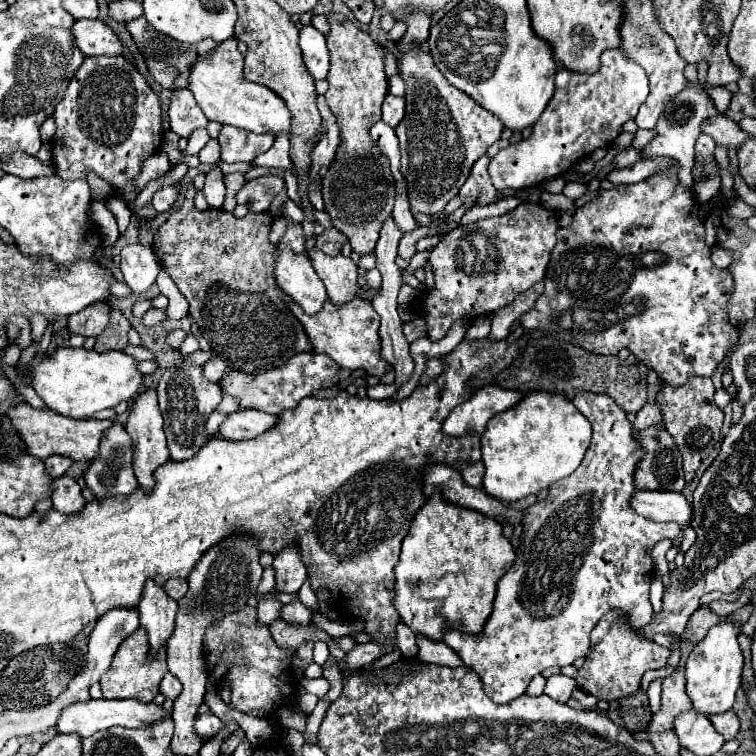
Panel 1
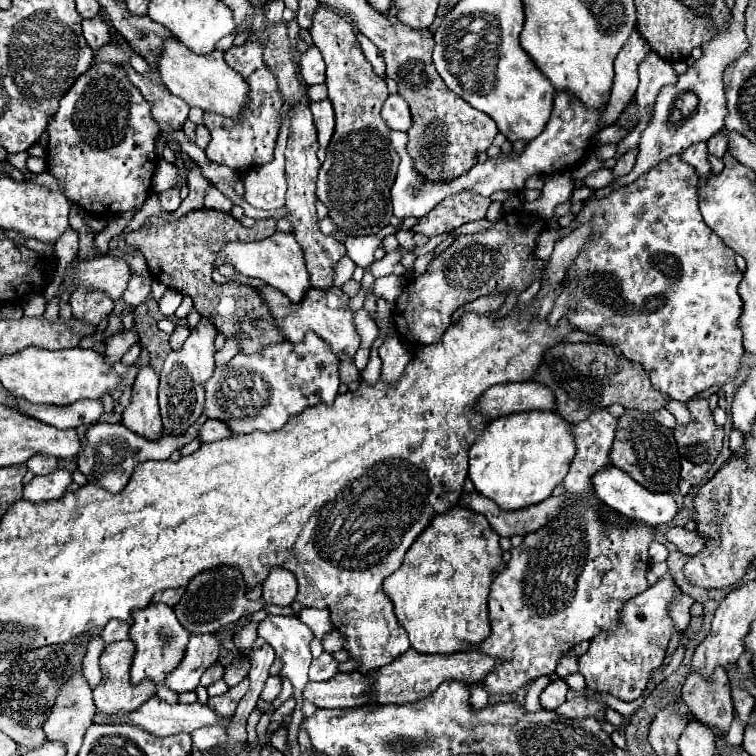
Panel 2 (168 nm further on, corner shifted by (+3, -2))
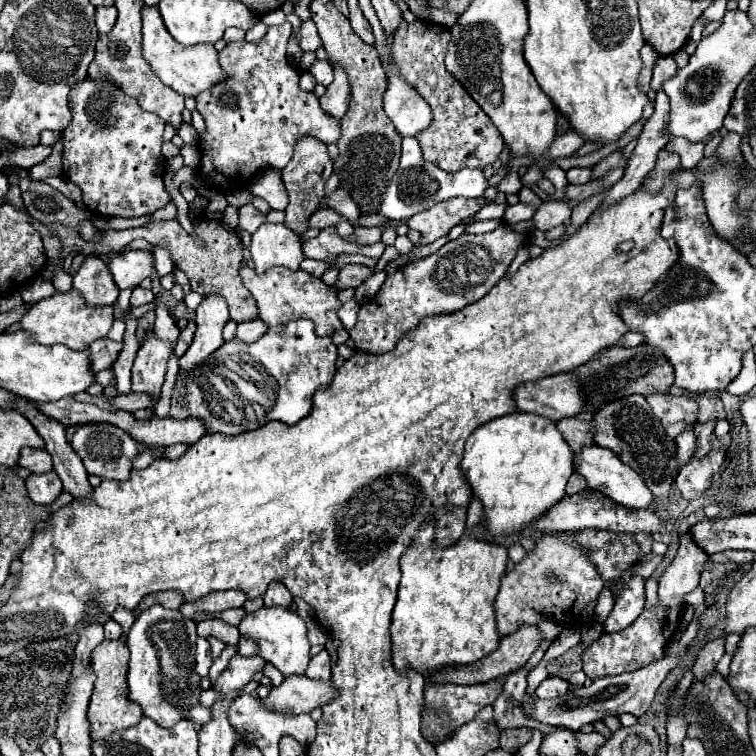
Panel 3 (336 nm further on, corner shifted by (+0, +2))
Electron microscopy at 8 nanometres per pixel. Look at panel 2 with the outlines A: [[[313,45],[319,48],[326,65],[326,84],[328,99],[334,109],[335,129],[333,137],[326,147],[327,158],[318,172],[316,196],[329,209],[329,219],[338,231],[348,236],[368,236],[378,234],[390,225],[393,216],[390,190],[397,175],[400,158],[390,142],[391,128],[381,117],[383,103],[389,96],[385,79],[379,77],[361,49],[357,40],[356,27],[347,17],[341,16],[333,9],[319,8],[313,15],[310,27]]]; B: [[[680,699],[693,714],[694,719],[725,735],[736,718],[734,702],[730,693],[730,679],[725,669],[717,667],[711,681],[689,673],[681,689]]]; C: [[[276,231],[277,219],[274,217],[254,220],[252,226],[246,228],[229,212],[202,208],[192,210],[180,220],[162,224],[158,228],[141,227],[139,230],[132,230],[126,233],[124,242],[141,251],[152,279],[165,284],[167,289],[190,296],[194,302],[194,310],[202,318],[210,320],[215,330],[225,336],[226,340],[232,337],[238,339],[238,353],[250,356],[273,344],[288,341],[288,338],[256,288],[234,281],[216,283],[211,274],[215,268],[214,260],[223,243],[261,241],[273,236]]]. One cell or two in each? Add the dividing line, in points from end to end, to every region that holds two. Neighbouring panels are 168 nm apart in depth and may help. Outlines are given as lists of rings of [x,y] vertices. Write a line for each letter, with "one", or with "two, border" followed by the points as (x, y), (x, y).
A: one
B: one
C: one

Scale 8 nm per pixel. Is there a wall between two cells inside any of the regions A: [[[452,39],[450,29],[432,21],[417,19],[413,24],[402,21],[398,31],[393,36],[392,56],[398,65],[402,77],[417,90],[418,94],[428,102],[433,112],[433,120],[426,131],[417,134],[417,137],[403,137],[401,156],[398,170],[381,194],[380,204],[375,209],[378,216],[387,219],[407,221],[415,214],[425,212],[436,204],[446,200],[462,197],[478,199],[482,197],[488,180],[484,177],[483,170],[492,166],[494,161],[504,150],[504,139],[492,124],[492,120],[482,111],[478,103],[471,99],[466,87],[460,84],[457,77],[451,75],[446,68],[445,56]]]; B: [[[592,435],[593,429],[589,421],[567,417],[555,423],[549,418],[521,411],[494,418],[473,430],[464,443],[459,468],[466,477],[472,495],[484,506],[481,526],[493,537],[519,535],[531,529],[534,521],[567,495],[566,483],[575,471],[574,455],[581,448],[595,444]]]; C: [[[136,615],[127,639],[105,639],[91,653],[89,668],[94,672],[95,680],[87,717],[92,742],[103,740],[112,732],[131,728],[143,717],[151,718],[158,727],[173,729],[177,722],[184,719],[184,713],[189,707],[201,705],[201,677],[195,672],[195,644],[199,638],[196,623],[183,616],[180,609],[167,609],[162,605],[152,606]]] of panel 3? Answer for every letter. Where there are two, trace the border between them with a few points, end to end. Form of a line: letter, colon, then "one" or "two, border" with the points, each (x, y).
A: two, border (416, 137), (422, 155), (441, 169), (455, 171), (469, 167), (481, 171)
B: two, border (556, 423), (557, 430), (574, 453)
C: two, border (124, 640), (129, 651), (125, 676), (126, 694), (139, 706), (143, 716)

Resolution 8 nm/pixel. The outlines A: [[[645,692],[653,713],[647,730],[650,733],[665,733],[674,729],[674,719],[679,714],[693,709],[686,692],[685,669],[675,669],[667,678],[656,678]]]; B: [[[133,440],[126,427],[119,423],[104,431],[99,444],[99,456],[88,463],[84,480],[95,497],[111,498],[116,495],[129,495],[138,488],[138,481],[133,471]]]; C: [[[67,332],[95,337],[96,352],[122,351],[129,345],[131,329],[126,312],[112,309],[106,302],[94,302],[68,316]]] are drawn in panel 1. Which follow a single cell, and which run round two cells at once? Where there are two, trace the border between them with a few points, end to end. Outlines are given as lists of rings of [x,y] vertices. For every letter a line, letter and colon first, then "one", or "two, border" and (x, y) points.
A: two, border (663, 679), (660, 705), (654, 713)
B: one
C: two, border (113, 309), (109, 314), (107, 323), (97, 337)

